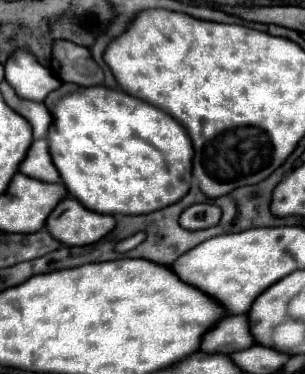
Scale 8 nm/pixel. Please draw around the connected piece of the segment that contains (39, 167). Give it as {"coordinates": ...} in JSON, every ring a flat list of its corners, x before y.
{"coordinates":[[46,138,32,142,26,158,18,166,18,172,30,178,36,178,40,182,48,182,48,184,60,182,58,170,54,168,52,160,48,160,48,140]]}

